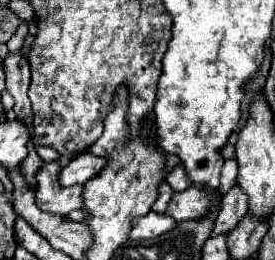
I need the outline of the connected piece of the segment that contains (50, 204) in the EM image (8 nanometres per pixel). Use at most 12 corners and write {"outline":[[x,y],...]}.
{"outline":[[57,161],[37,172],[35,203],[53,215],[81,209],[81,184],[61,187]]}

